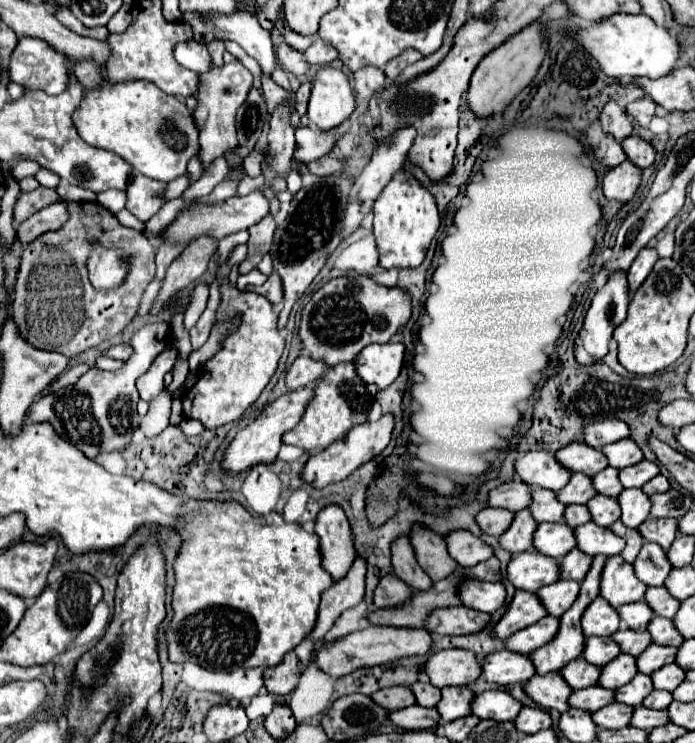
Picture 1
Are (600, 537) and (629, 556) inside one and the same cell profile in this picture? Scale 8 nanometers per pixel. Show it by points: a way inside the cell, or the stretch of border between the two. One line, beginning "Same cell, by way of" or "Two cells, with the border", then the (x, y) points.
Two cells, with the border (611, 527), (618, 536), (626, 540), (626, 547), (621, 555)

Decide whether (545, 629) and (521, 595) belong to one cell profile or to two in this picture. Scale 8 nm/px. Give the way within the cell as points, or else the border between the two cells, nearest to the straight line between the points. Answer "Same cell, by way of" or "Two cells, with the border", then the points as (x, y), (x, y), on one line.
Two cells, with the border (507, 639), (512, 634), (539, 622), (542, 618), (549, 615)

